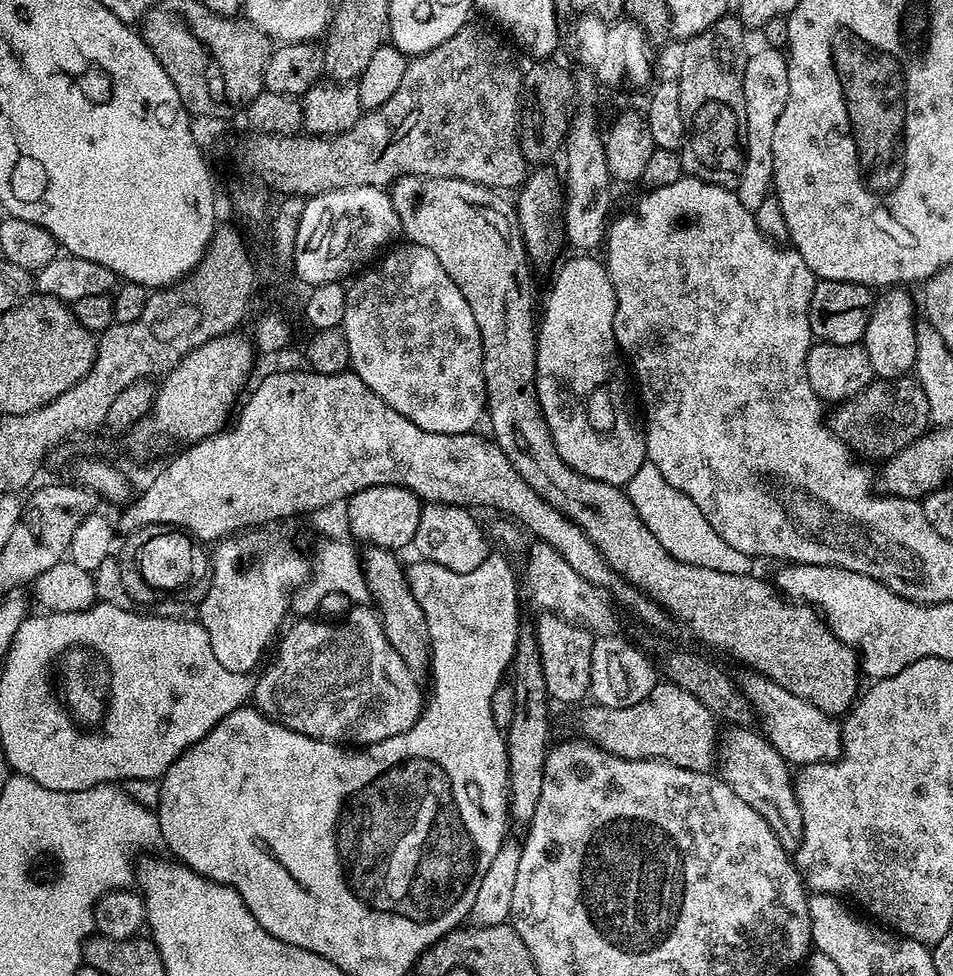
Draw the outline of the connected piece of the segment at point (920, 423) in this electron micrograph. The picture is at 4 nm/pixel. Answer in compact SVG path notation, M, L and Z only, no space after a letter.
M911 375L898 380L873 379L861 392L833 408L836 409L833 412L831 409L826 420L828 427L857 457L868 462L883 462L898 454L898 450L906 450L906 446L929 431L932 424L926 390L922 390L919 380Z

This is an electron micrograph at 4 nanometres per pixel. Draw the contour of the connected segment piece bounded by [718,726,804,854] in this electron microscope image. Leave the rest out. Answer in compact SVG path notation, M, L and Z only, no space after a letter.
M735 726L727 729L728 733L722 736L722 759L718 764L718 775L746 802L746 806L751 806L774 830L774 834L780 839L780 844L789 854L795 853L802 842L802 810L796 797L796 785L794 783L794 772L788 761L782 758L782 754L765 736L759 731L752 732L751 727L737 728Z

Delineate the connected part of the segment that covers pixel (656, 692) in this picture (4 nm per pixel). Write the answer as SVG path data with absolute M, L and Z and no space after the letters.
M658 682L649 696L642 698L642 702L634 702L634 706L611 708L595 702L589 705L588 712L580 716L579 735L604 752L627 760L665 760L667 764L695 772L712 772L717 763L717 717L694 694L682 690L682 686Z

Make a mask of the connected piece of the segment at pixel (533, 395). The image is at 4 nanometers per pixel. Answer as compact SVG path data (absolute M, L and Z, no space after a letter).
M429 176L398 178L390 186L390 195L398 214L401 233L411 243L426 246L426 250L430 250L430 254L442 262L442 270L446 270L446 274L450 274L450 282L462 290L462 298L466 298L466 306L470 306L470 314L474 314L474 322L478 322L482 342L486 420L492 423L491 435L496 445L502 454L506 454L506 458L510 458L514 470L522 474L526 486L530 486L530 490L537 492L546 502L550 502L550 506L554 506L563 516L570 518L570 522L580 527L582 534L594 542L602 558L606 558L608 565L623 580L663 605L675 623L677 620L685 624L702 643L729 652L736 659L749 664L748 668L753 673L770 678L778 686L790 690L790 694L798 694L798 698L818 706L818 710L827 716L843 717L856 703L862 688L860 657L856 649L842 642L829 630L824 617L815 608L785 598L766 581L748 572L734 574L682 563L668 553L658 538L654 538L650 526L642 522L638 510L634 510L634 502L630 502L623 487L578 474L566 466L558 454L548 419L540 409L538 316L532 313L533 273L530 271L522 230L516 217L515 203L509 197L508 200L504 197L507 195L486 188L483 184Z

